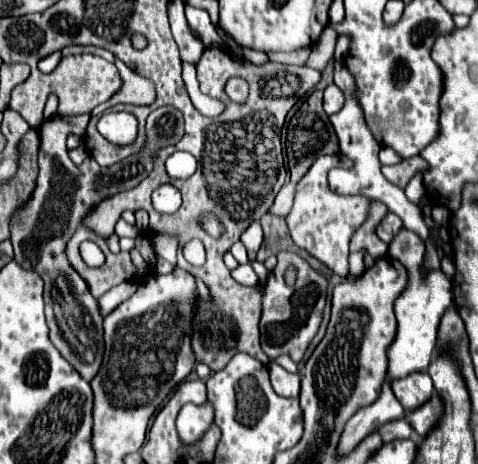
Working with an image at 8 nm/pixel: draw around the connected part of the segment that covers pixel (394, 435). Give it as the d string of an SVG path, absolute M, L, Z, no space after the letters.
M395 419L395 421L389 421L387 425L383 425L379 429L379 435L383 437L383 441L395 441L395 439L407 439L411 437L413 429L411 425L405 421L405 419Z

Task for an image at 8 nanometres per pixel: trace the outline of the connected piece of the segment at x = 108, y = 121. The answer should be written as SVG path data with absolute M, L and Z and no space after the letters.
M107 111L101 115L97 129L109 143L125 147L135 143L139 133L139 121L133 113L127 111Z

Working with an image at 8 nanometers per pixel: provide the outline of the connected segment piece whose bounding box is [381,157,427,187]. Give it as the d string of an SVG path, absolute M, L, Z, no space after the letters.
M411 157L411 159L403 159L397 165L381 167L385 179L395 183L397 187L405 187L417 171L427 171L427 161L423 161L423 157Z

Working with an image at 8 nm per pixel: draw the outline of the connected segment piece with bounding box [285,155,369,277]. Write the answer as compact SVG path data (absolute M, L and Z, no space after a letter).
M321 155L317 161L311 165L311 169L301 177L297 183L297 193L293 201L293 209L285 217L291 239L295 245L303 251L307 251L311 257L315 257L321 265L331 269L333 273L347 277L349 265L349 239L355 233L355 229L365 221L367 211L369 211L369 199L367 197L343 197L337 195L329 189L327 185L327 173L333 167L345 167L349 169L353 163L345 155Z

